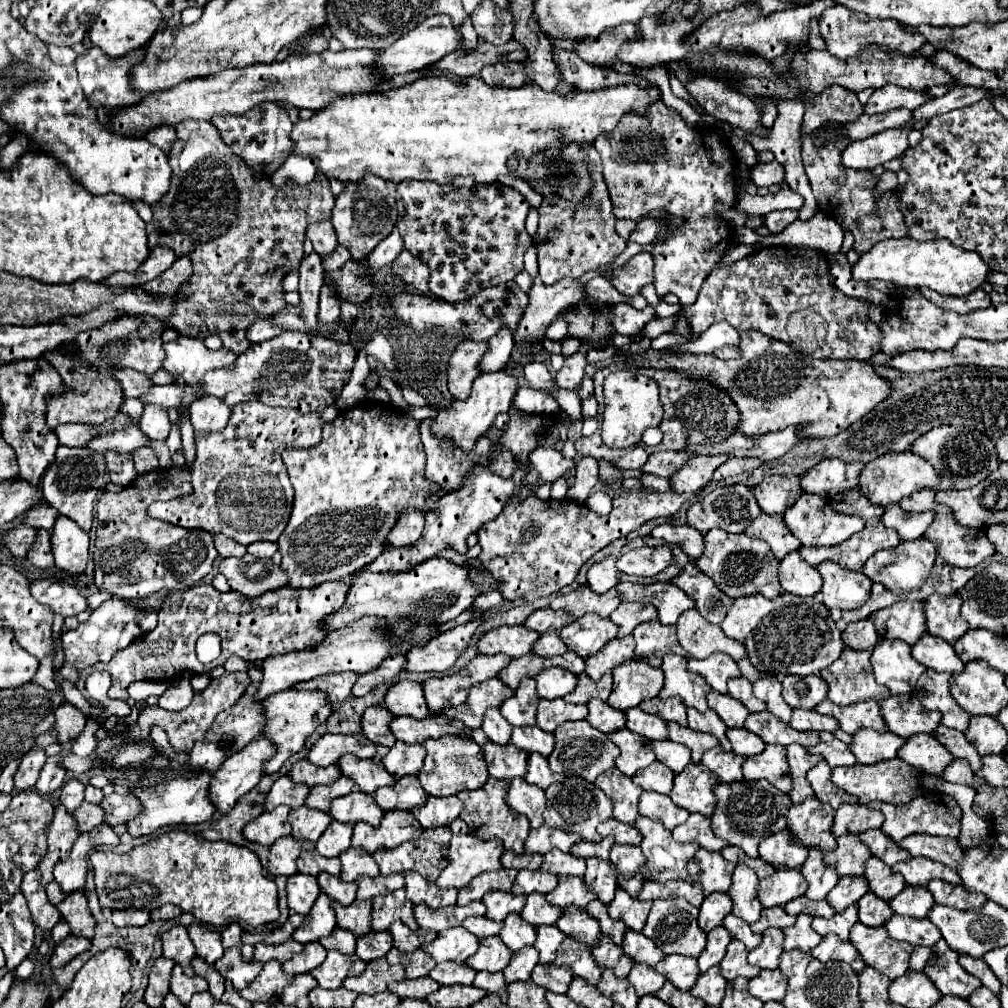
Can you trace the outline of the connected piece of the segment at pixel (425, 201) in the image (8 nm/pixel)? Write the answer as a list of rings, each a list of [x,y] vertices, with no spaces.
[[[456,178],[450,182],[450,186],[436,186],[428,182],[414,182],[406,180],[398,184],[396,192],[398,202],[398,230],[404,240],[404,248],[420,258],[420,262],[426,262],[430,268],[430,292],[436,298],[442,298],[446,302],[462,302],[466,298],[472,298],[474,294],[480,294],[484,288],[510,282],[518,272],[524,270],[522,256],[526,248],[532,244],[530,234],[526,232],[526,216],[530,210],[530,204],[524,200],[524,196],[510,188],[510,186],[476,186],[472,178]]]

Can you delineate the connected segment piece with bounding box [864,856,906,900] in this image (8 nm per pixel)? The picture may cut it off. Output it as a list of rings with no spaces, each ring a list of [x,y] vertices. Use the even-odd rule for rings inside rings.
[[[874,856],[866,862],[864,876],[870,884],[870,890],[884,900],[892,900],[906,884],[902,882],[902,874],[894,872],[890,866],[886,866],[880,858]]]

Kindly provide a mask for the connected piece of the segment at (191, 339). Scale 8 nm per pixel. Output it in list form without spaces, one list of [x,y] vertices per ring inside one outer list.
[[[178,336],[176,340],[164,344],[166,358],[162,368],[176,380],[182,376],[190,384],[202,382],[208,370],[234,364],[234,352],[230,350],[208,350],[200,336]]]

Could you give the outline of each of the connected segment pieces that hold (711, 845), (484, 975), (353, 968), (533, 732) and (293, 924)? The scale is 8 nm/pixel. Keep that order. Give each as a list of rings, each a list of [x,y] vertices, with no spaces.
[[[690,814],[690,818],[688,818],[684,824],[676,826],[676,828],[672,830],[672,836],[674,836],[674,840],[678,840],[678,842],[692,842],[692,840],[696,840],[702,848],[706,848],[706,850],[716,850],[716,852],[728,846],[726,840],[718,838],[718,836],[712,832],[710,818],[706,818],[706,816],[702,816],[702,814]]]
[[[478,972],[474,978],[476,988],[484,988],[486,992],[500,994],[502,1000],[506,1000],[506,980],[502,972]]]
[[[330,950],[326,960],[312,970],[312,976],[318,980],[318,986],[336,990],[342,986],[344,978],[358,976],[366,968],[366,962],[362,962],[356,954],[346,958],[346,954],[338,954],[336,950]]]
[[[522,726],[522,728],[514,728],[512,730],[512,742],[526,750],[528,754],[538,752],[542,756],[548,756],[550,750],[554,748],[554,734],[540,730],[538,726]]]
[[[290,914],[288,920],[280,926],[280,928],[274,928],[274,930],[264,930],[264,932],[244,932],[242,934],[242,942],[244,944],[256,944],[256,942],[264,942],[264,944],[280,944],[280,942],[286,942],[292,932],[304,922],[304,916],[300,914]]]

